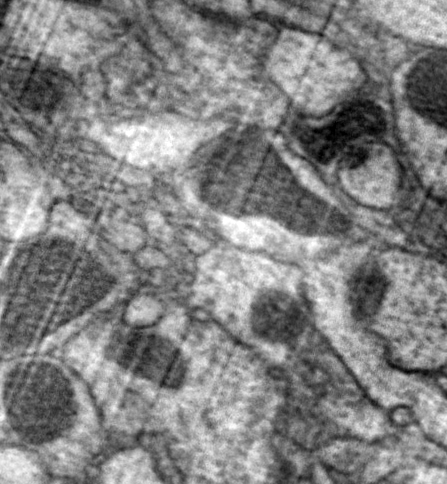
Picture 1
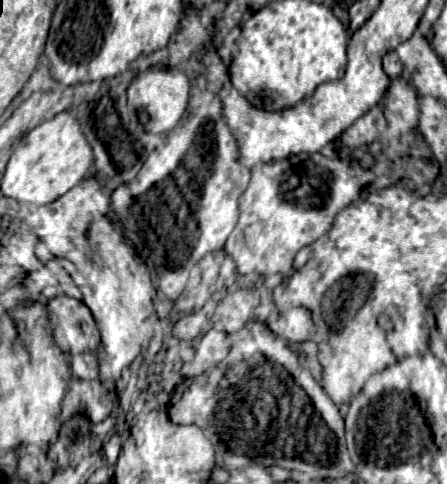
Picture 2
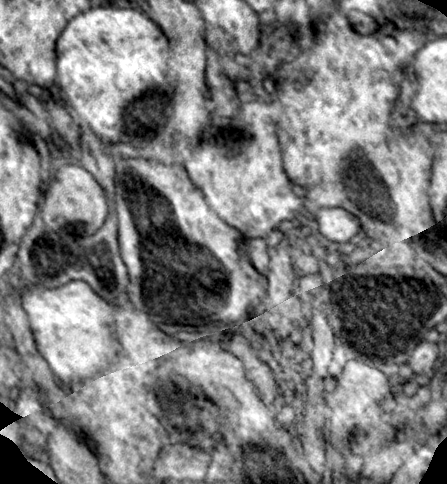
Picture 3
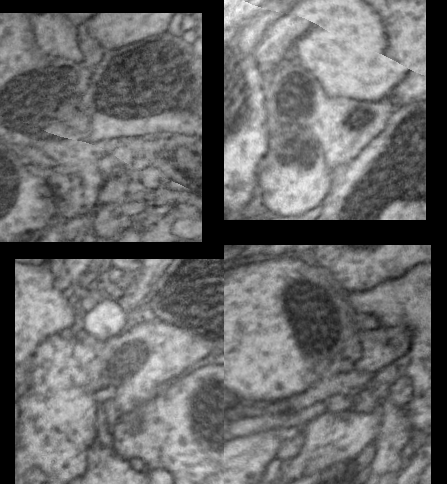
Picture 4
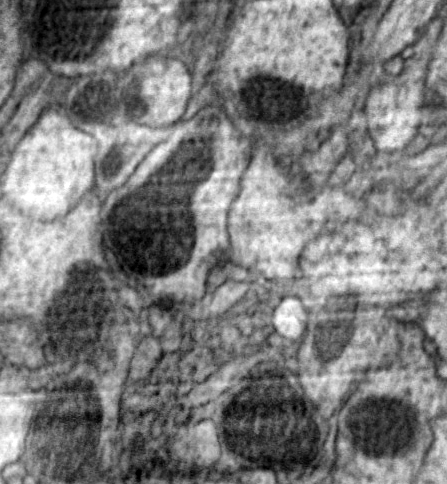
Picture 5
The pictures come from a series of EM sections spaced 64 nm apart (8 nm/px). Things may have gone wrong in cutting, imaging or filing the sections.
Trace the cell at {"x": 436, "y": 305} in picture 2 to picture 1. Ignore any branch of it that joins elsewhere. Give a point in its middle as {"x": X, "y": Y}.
{"x": 34, "y": 401}

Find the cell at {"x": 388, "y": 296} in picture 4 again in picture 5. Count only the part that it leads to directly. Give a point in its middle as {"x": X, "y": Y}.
{"x": 274, "y": 215}

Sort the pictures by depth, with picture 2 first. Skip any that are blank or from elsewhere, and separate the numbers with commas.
2, 1, 3, 5, 4

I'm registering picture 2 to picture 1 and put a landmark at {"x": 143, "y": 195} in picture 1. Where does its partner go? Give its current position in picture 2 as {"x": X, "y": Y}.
{"x": 172, "y": 333}

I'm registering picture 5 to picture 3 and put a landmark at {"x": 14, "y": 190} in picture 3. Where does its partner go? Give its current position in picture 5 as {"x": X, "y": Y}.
{"x": 132, "y": 35}

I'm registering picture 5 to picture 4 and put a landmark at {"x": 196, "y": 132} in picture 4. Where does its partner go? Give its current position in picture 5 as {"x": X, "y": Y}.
{"x": 119, "y": 476}

